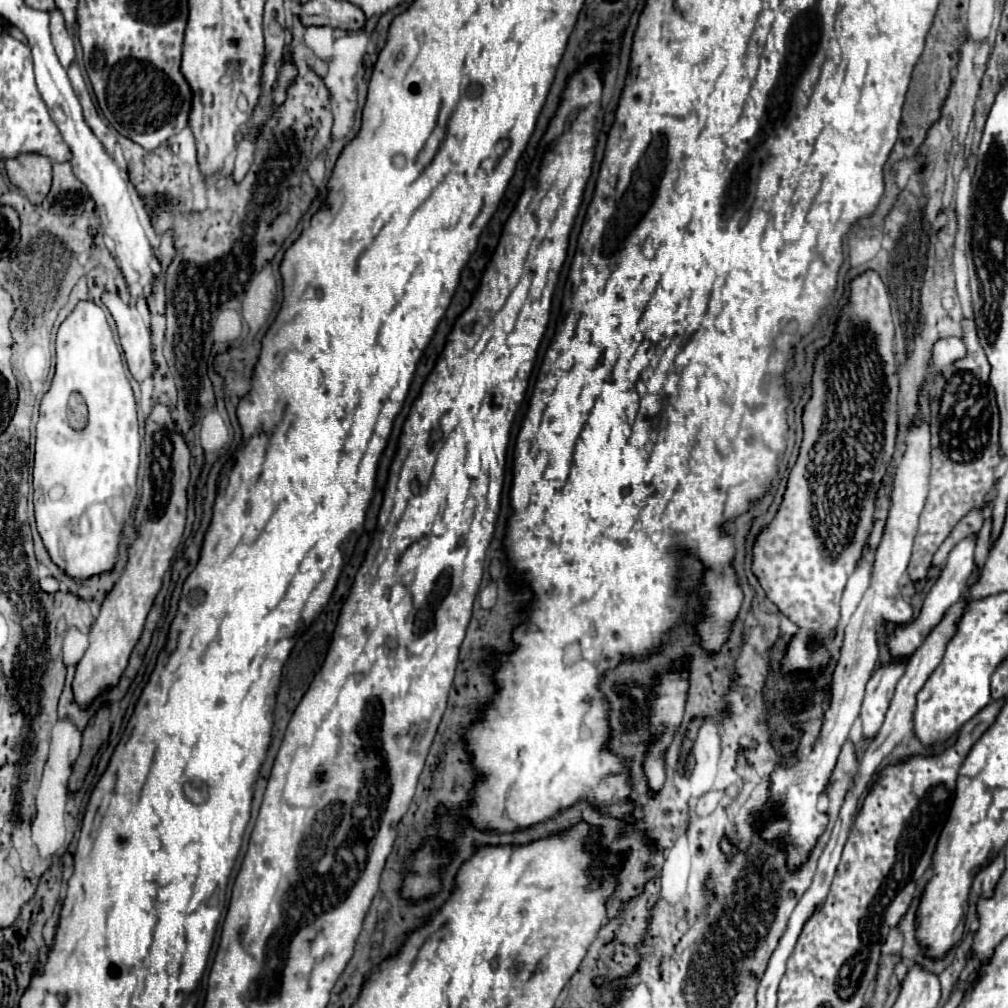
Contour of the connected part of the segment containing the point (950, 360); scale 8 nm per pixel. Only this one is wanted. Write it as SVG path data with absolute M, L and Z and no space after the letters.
M949 337L949 339L939 339L937 345L933 347L933 363L931 363L931 373L929 381L941 373L947 365L953 365L957 359L967 357L967 347L961 339Z

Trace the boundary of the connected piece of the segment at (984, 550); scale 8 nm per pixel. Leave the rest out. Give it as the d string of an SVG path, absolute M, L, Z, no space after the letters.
M987 519L979 531L979 539L977 539L977 553L975 553L975 561L977 567L981 569L987 561L989 549L991 549L991 527L993 527L993 519Z

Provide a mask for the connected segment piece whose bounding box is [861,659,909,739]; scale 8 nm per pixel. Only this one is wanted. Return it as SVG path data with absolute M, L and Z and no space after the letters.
M897 659L881 665L871 681L867 683L863 707L861 707L861 719L863 719L863 737L875 737L877 731L883 725L885 713L889 709L889 701L893 699L897 681L905 675L909 659Z

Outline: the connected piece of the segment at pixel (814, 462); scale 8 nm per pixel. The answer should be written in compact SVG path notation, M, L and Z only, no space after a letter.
M867 271L851 281L851 297L845 315L841 315L837 323L835 341L815 359L813 397L803 411L805 437L801 453L789 475L787 491L775 521L761 533L753 547L753 573L761 587L779 611L799 627L783 661L787 671L817 675L831 659L831 653L827 653L821 641L835 637L841 593L849 575L855 571L855 563L861 559L861 551L873 527L873 501L895 449L897 383L889 297L877 273Z

